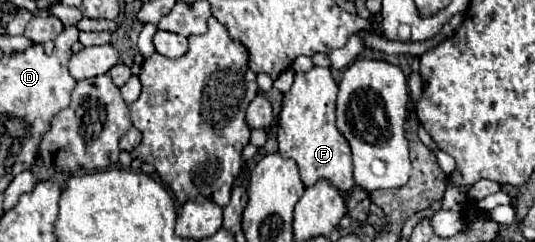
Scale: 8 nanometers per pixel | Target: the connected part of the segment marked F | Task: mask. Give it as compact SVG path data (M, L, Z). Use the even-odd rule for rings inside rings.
M315 66L309 72L295 74L295 82L281 102L277 144L281 156L293 158L297 162L301 182L307 188L319 180L327 180L343 194L349 194L355 188L351 148L335 126L335 98L337 82L333 80L329 68Z

